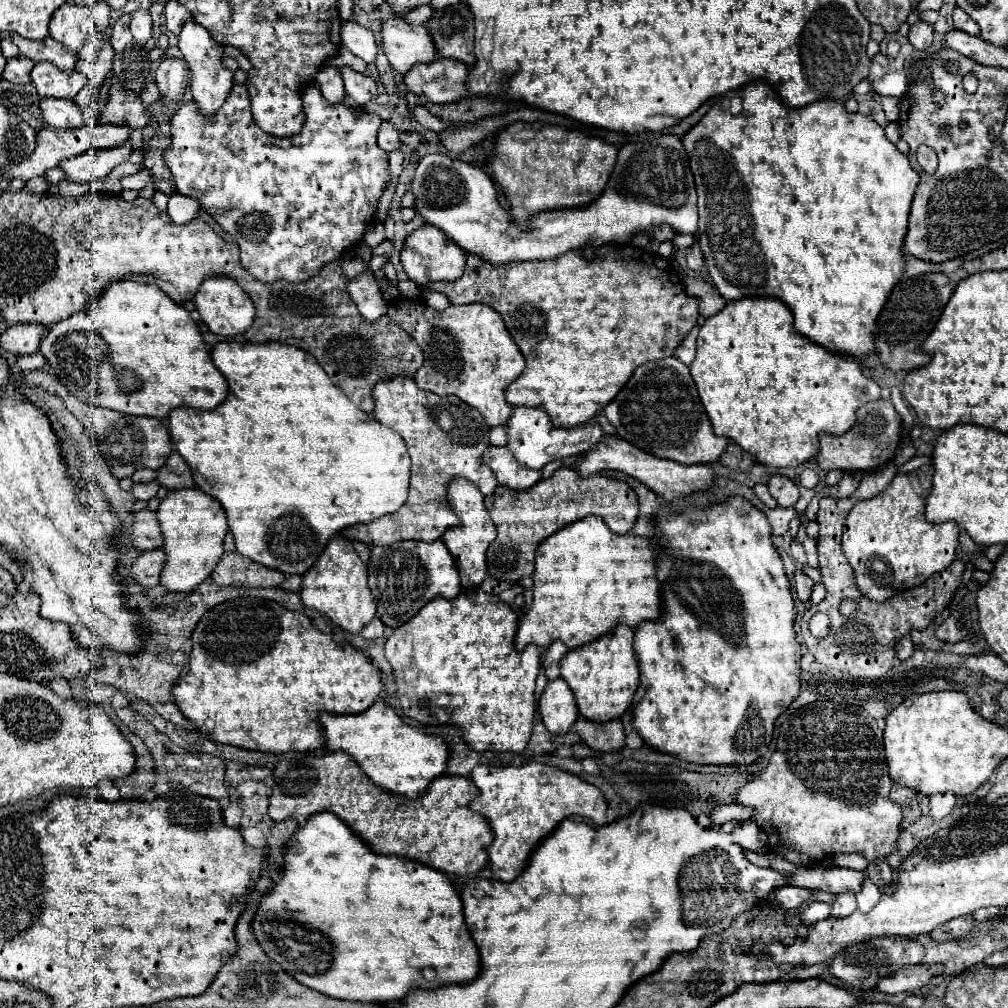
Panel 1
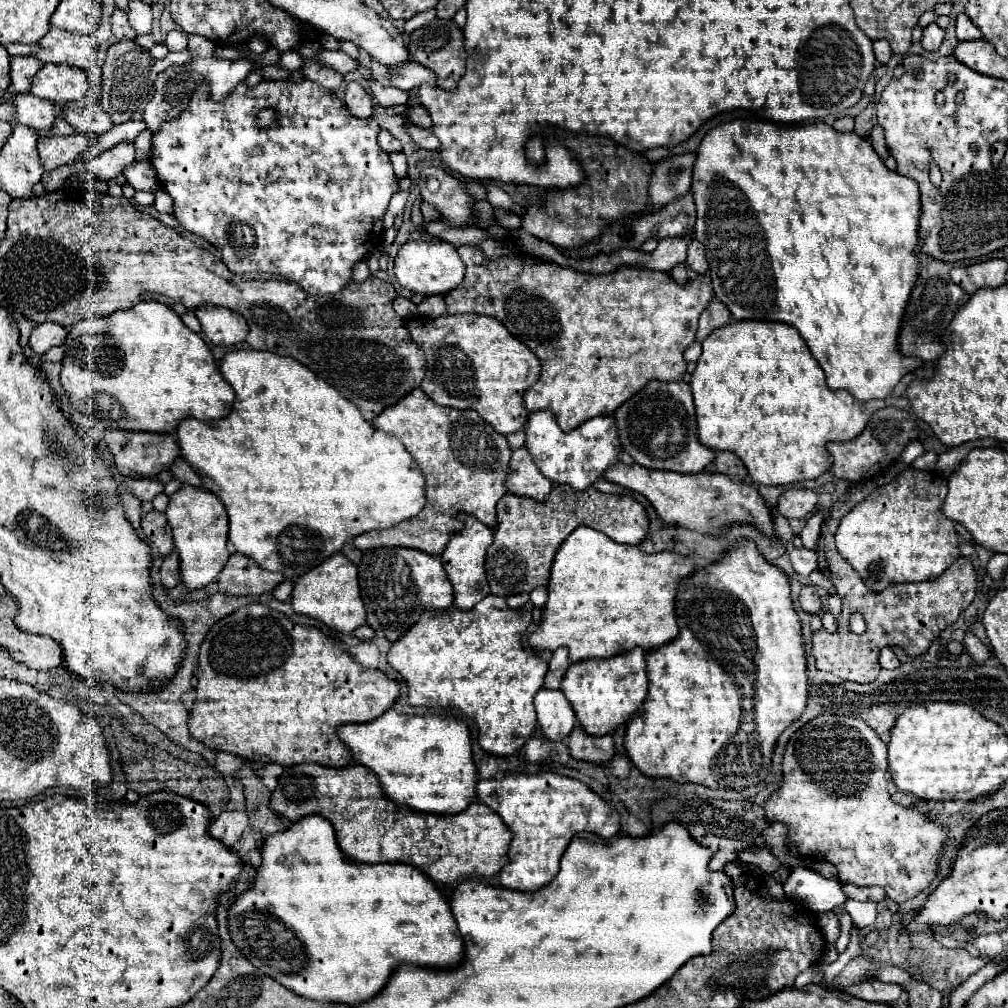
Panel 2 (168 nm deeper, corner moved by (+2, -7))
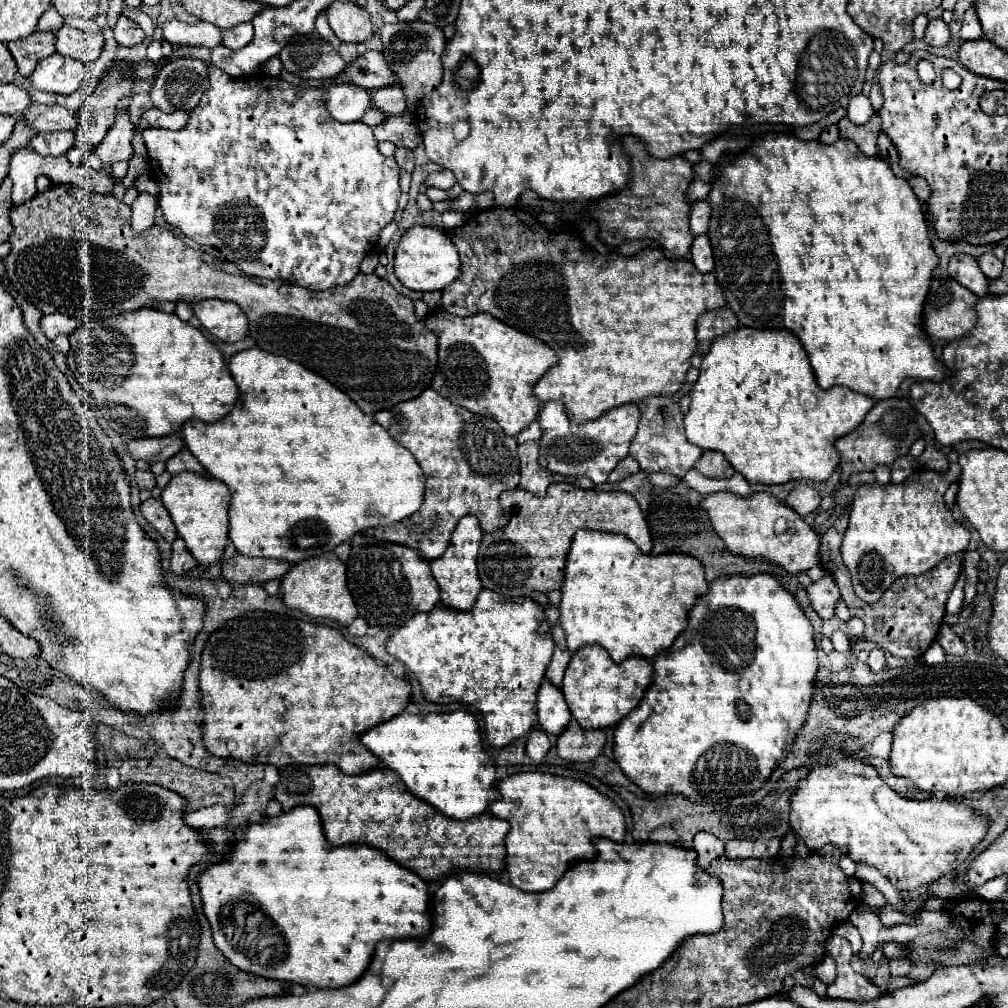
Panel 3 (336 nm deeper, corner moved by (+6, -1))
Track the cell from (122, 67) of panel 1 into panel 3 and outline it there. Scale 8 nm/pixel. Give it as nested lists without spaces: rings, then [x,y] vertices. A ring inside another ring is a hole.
[[[106,72],[106,74],[102,76],[102,80],[100,80],[98,88],[94,90],[94,94],[88,96],[86,102],[84,102],[84,106],[80,108],[80,124],[78,124],[78,128],[74,130],[76,142],[74,142],[74,146],[66,152],[66,158],[68,158],[72,164],[82,164],[84,154],[90,152],[90,150],[94,150],[94,148],[104,140],[108,128],[112,126],[112,122],[114,122],[114,118],[116,118],[118,102],[128,96],[128,92],[132,90],[132,86],[134,86],[134,80],[128,80],[126,76],[116,76],[116,78],[114,78],[114,76],[110,76],[110,72]]]

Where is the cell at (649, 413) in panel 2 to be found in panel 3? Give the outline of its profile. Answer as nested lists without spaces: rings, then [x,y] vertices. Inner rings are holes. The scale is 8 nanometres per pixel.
[[[652,396],[644,398],[638,408],[642,418],[638,424],[638,434],[630,446],[630,456],[638,460],[640,468],[646,472],[666,472],[676,478],[684,478],[696,460],[700,460],[702,450],[686,440],[680,406],[672,400],[672,396]]]

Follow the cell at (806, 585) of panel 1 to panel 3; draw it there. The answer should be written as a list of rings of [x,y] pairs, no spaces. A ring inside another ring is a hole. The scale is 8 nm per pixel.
[[[824,576],[818,582],[812,582],[806,592],[808,592],[812,608],[818,612],[818,616],[822,620],[830,620],[834,616],[836,604],[842,598],[840,592],[838,592],[838,586],[834,584],[834,578],[832,576]]]

